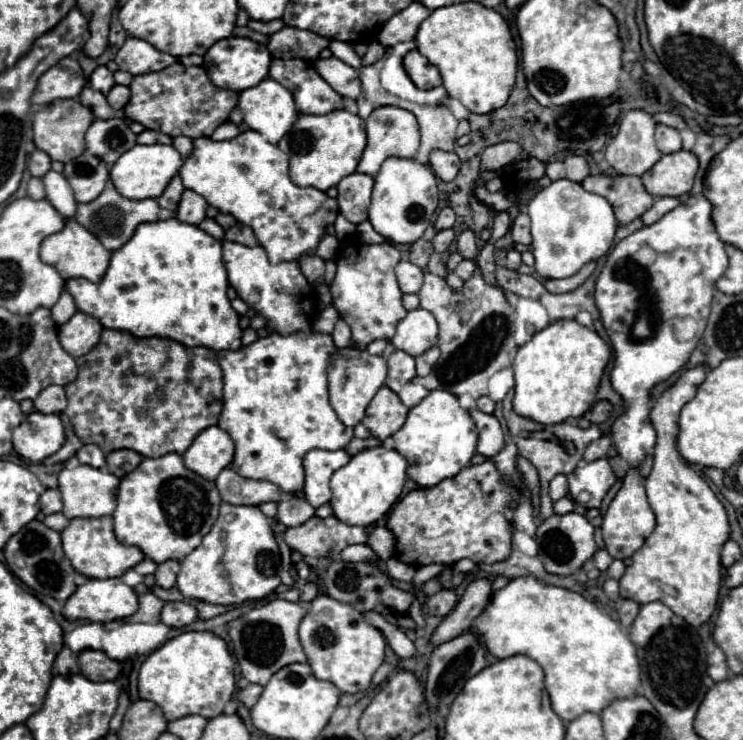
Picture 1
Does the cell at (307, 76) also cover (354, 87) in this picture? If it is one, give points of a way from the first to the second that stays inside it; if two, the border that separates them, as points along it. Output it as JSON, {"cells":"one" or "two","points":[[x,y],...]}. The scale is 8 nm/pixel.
{"cells":"two","points":[[313,62],[318,74],[347,101]]}

